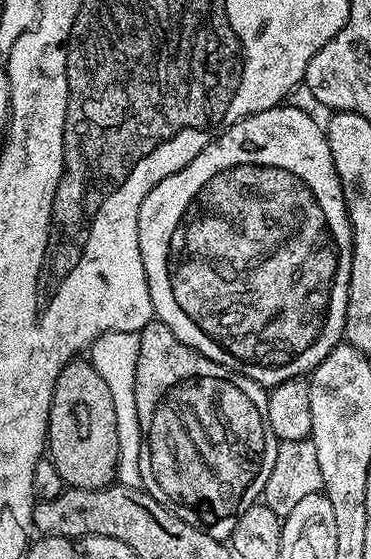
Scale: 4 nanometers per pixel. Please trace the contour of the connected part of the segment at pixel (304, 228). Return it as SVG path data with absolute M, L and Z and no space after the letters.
M288 107L262 110L239 120L237 124L231 124L201 150L198 158L191 160L182 170L162 178L162 182L146 194L138 210L138 246L155 319L170 326L170 330L174 330L174 338L198 350L198 354L265 386L307 377L341 343L352 265L352 227L334 158L330 154L328 133L321 121L319 124L310 113Z

